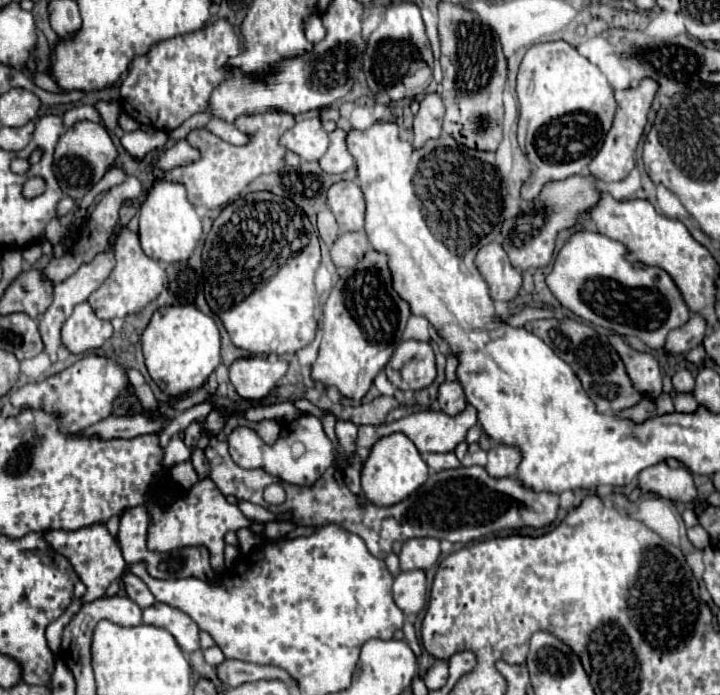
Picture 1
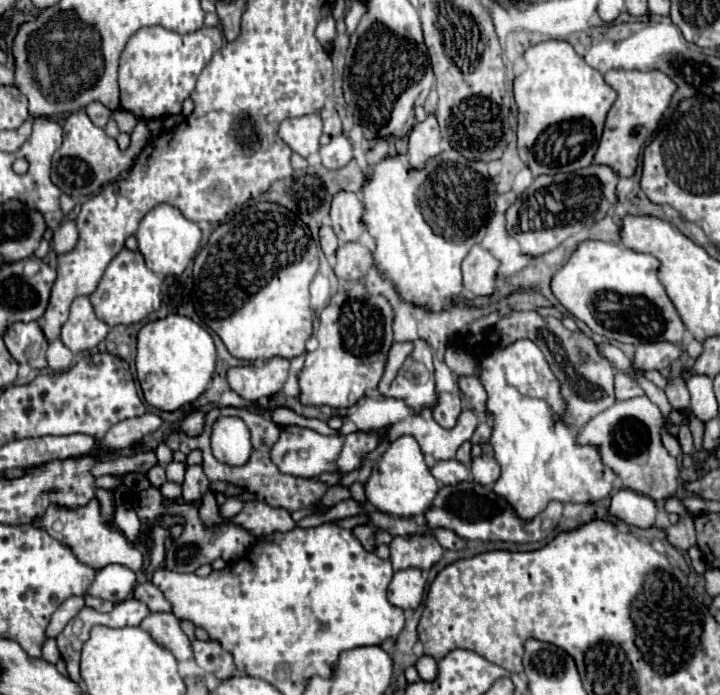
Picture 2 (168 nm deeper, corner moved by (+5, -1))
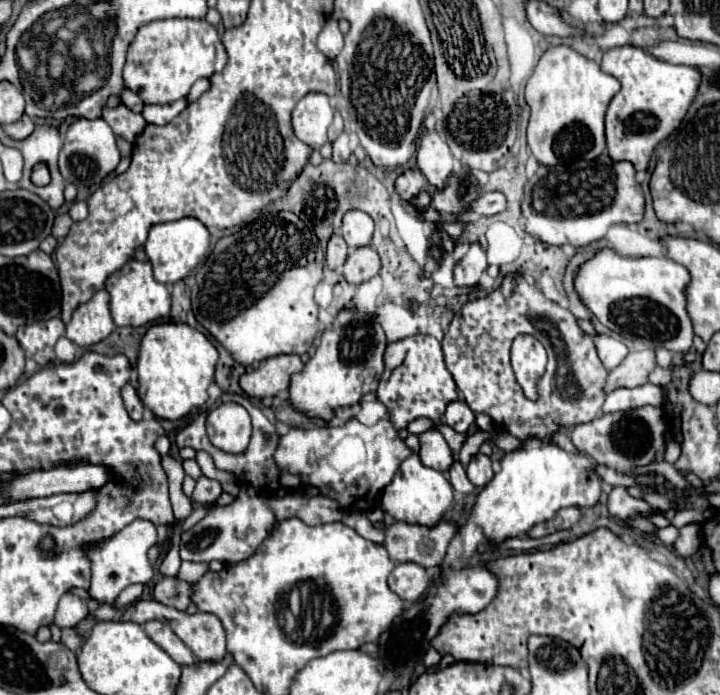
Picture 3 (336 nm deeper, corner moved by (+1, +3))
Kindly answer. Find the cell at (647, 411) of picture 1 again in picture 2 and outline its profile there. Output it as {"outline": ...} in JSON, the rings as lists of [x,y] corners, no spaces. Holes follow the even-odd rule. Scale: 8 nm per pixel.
{"outline":[[[634,397],[628,401],[616,401],[616,405],[596,415],[586,427],[580,429],[576,443],[600,449],[604,465],[618,475],[624,487],[648,495],[654,501],[664,501],[676,493],[680,471],[678,461],[662,445],[662,425],[664,419],[660,409],[648,397]]]}

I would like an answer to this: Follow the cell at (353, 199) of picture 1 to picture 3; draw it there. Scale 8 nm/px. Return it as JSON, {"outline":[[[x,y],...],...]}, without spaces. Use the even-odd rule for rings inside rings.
{"outline":[[[350,209],[342,219],[340,233],[350,249],[364,247],[364,245],[368,245],[372,233],[374,233],[374,221],[368,213],[358,211],[358,209]]]}

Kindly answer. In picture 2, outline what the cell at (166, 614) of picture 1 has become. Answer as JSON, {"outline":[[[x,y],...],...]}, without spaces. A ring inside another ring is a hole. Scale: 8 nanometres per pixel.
{"outline":[[[152,613],[148,615],[140,627],[150,633],[150,637],[164,649],[168,649],[178,661],[192,659],[190,639],[180,629],[178,619],[172,613]]]}

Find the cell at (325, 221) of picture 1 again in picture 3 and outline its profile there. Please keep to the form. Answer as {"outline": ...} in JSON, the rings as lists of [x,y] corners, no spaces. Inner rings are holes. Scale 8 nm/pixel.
{"outline":[[[332,235],[330,241],[328,241],[328,249],[326,249],[326,263],[330,269],[342,265],[346,261],[346,253],[348,253],[348,247],[342,239],[342,235]]]}

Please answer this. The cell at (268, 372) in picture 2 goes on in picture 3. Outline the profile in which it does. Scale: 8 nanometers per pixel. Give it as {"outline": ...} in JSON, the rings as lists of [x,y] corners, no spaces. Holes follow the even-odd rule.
{"outline":[[[276,355],[262,361],[258,369],[244,373],[240,387],[250,397],[274,397],[288,389],[292,373],[298,373],[302,367],[304,363],[298,355]]]}

